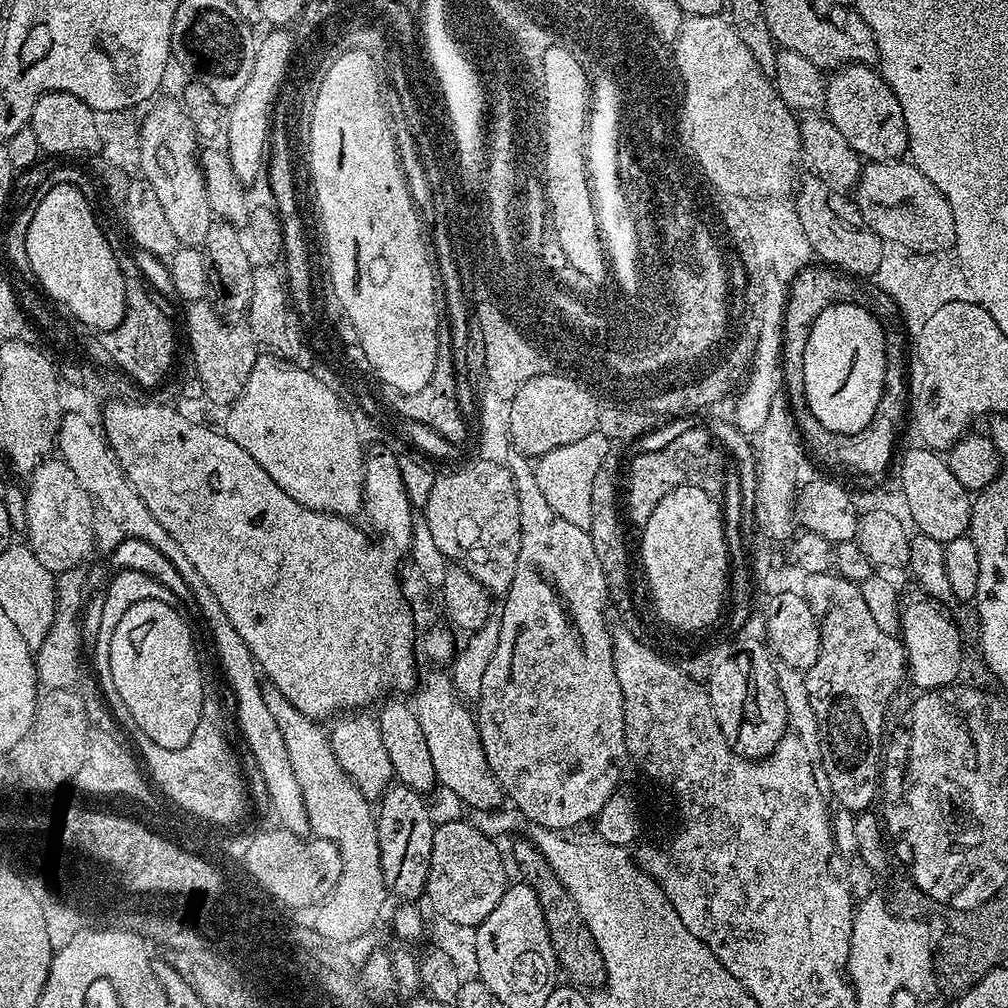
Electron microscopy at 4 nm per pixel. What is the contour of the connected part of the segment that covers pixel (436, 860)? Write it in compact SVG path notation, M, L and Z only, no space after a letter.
M464 818L464 820L448 820L445 824L442 822L436 824L434 830L434 846L430 850L430 870L428 871L428 881L424 887L426 893L426 900L432 903L432 908L445 920L448 924L457 924L460 928L468 928L468 930L475 930L486 918L490 918L490 910L494 910L494 906L498 906L498 898L502 898L502 894L508 889L510 877L508 872L504 869L504 856L500 853L500 848L495 839L485 834L482 830L478 830L473 826L471 819Z

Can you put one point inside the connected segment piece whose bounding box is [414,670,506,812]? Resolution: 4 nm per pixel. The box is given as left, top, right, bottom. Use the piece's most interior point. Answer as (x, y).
(460, 764)

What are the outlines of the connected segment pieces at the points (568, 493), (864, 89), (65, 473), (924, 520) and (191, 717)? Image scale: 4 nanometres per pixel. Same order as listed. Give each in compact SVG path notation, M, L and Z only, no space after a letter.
M586 434L586 438L578 438L578 442L570 442L566 446L558 446L558 450L550 450L539 457L536 464L536 488L540 491L541 501L566 518L566 522L574 522L574 526L586 528L590 526L588 513L588 490L591 488L592 473L604 456L605 443L600 436Z
M850 64L833 71L826 83L825 115L853 150L868 162L900 160L908 150L908 131L894 90L875 67Z
M45 458L37 464L35 470L27 477L28 488L24 492L26 502L26 543L36 558L54 574L79 568L76 562L85 553L89 553L89 509L88 502L84 499L83 491L76 486L74 474L69 468L69 463L63 459Z
M923 446L915 447L906 449L900 460L900 488L904 491L904 504L916 523L916 532L946 545L968 532L973 497L962 486L962 482L958 482L958 478L950 474L947 459L939 451Z
M140 604L124 616L124 624L116 628L116 640L112 640L112 674L114 687L127 709L134 714L134 722L142 726L143 734L158 746L178 750L194 738L203 704L203 674L200 672L201 657L196 656L193 630L184 629L184 624L164 608L164 604Z

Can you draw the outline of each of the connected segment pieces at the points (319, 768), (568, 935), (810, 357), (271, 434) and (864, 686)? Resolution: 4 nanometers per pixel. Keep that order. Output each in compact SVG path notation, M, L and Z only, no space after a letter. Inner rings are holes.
M265 687L264 697L270 714L274 714L274 722L278 722L278 730L282 730L282 738L290 754L290 766L294 768L294 778L298 780L298 786L302 786L308 827L319 839L334 842L342 854L342 874L338 874L338 882L332 893L315 909L314 913L320 918L316 930L339 937L339 940L367 936L384 908L386 897L373 809L368 809L371 808L369 801L364 799L338 766L329 737L320 733L321 725L300 713L274 687Z
M516 838L512 844L512 856L516 859L516 864L520 867L523 883L528 884L538 894L538 902L544 911L546 918L546 934L550 934L550 942L552 949L556 955L556 963L559 971L569 976L571 983L576 986L585 986L584 984L596 984L592 986L600 986L605 983L604 979L604 963L602 962L602 954L598 950L598 946L594 942L594 934L590 934L590 926L586 926L586 922L582 918L582 914L578 910L578 902L574 902L574 898L570 898L570 892L562 886L562 882L558 882L558 876L554 874L554 870L550 870L550 862L546 862L546 858L538 850L538 846L534 846L531 840L527 838Z
M860 302L832 304L814 322L804 351L804 396L814 418L826 430L855 438L878 410L888 369L886 328Z
M260 354L257 357L245 388L227 409L223 431L238 442L238 446L242 446L242 450L246 450L246 454L250 454L250 458L254 458L254 462L258 462L258 466L262 466L262 470L266 470L266 474L270 474L270 478L274 478L280 489L294 498L294 502L310 510L329 512L331 516L355 517L355 512L361 511L363 502L365 445L358 443L348 413L340 408L332 393L312 377L300 373L291 359L279 360L276 356L279 355ZM304 392L320 395L320 400L300 400Z
M863 598L812 600L808 604L814 604L810 614L814 614L820 631L818 658L803 673L804 692L820 727L818 760L831 799L836 799L839 807L859 814L877 803L882 788L882 745L886 740L888 705L901 691L900 683L906 680L904 646L897 637L885 634L877 626Z

